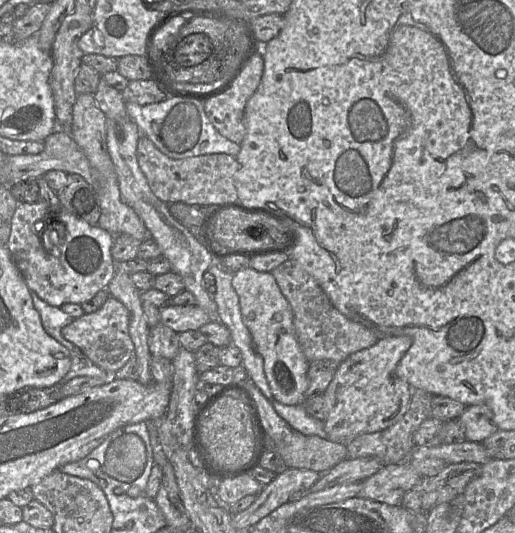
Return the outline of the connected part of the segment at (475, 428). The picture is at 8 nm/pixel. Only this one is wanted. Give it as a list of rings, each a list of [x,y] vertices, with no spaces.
[[[484,404],[467,406],[458,419],[465,427],[467,441],[481,443],[498,430],[491,409]]]

